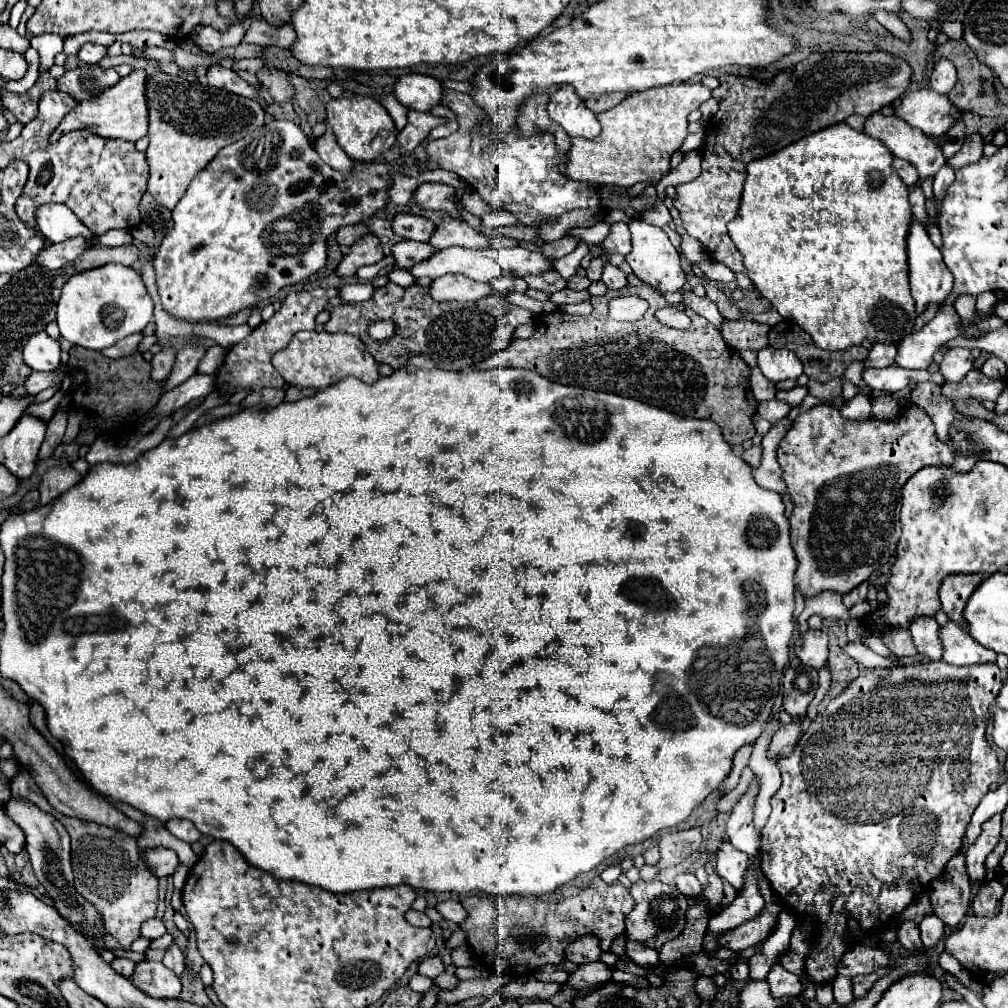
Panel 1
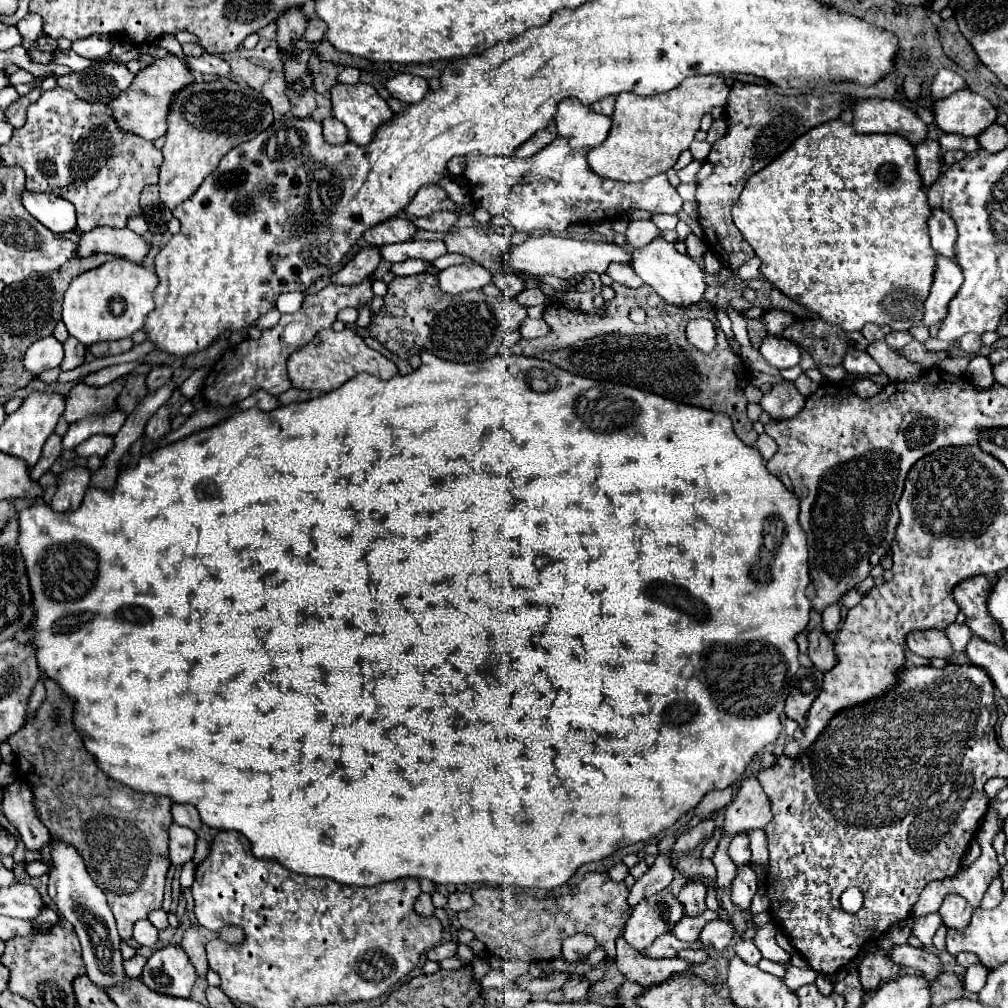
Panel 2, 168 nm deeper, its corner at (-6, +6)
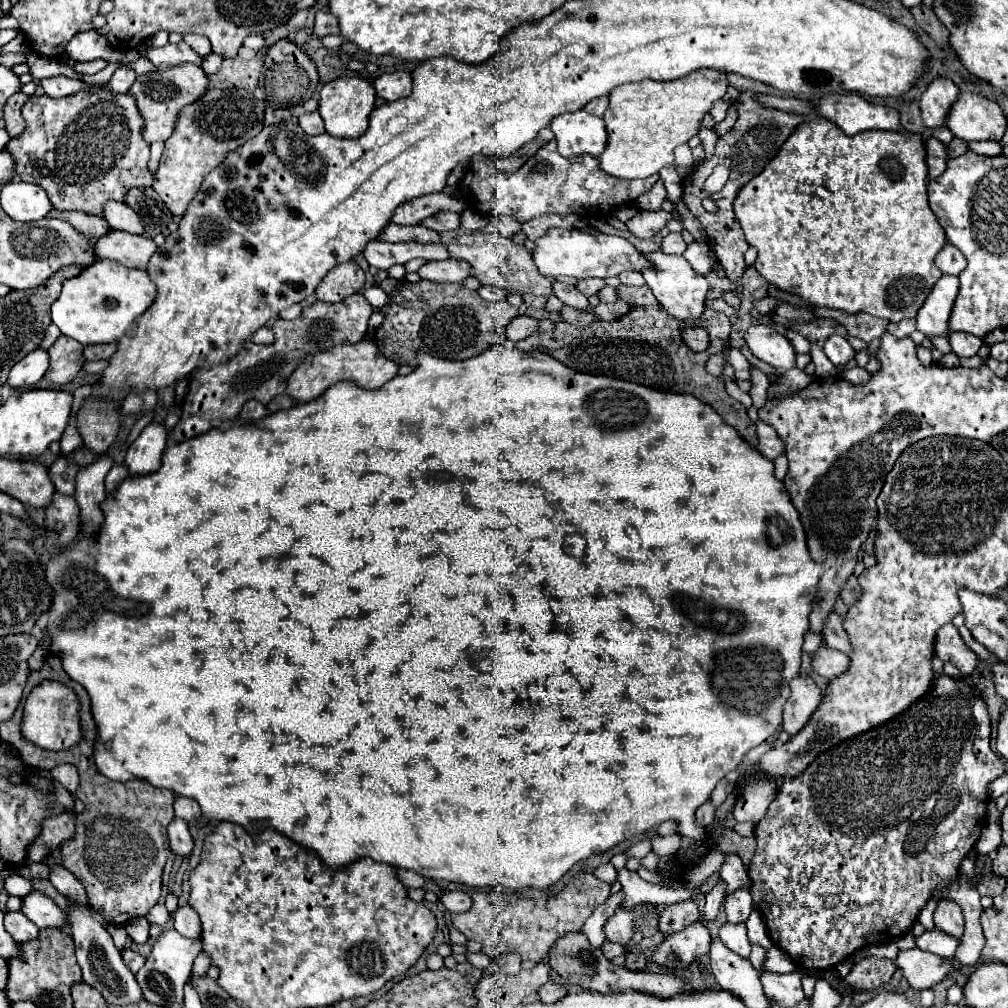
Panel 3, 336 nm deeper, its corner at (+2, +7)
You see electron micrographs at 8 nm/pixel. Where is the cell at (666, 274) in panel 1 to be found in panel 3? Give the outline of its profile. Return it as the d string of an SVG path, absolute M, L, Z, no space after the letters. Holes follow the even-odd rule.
M662 250L656 252L648 252L644 254L648 258L648 262L652 262L650 268L642 270L642 276L646 280L646 284L650 286L652 294L656 296L656 300L660 302L660 306L674 318L678 320L692 320L698 318L704 310L706 304L706 292L708 292L708 280L704 276L700 276L698 272L694 272L694 268L688 264L688 260L684 256L676 256L676 254L664 254Z

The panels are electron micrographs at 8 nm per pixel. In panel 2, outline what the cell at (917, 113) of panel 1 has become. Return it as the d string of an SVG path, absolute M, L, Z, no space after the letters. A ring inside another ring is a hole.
M962 89L946 99L936 101L934 119L944 133L958 133L964 137L978 137L996 123L996 107L978 93Z

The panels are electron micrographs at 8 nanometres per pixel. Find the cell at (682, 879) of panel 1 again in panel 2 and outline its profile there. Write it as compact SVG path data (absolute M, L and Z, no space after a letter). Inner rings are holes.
M688 883L678 893L678 901L684 907L686 917L698 917L706 911L706 889L702 883Z

